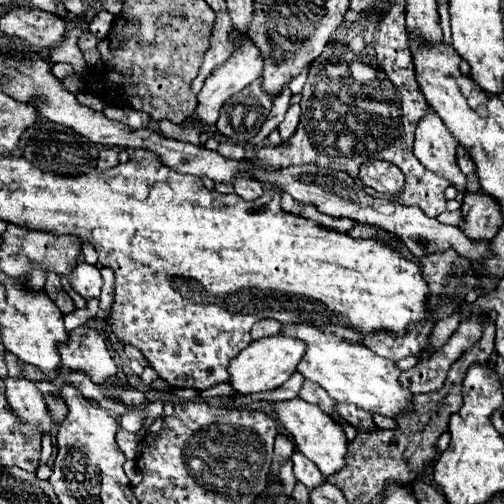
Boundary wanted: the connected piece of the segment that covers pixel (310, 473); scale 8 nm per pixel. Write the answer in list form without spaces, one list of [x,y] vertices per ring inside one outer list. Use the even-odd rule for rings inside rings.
[[[294,453],[292,455],[292,463],[294,463],[294,475],[300,483],[304,483],[308,487],[308,491],[320,487],[320,483],[324,483],[324,475],[320,475],[320,469],[304,455]]]

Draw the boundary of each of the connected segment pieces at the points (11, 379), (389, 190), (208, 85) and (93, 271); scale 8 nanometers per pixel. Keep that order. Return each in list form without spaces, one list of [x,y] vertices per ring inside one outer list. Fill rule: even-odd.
[[[12,353],[4,355],[6,363],[8,363],[8,379],[6,379],[6,399],[12,407],[12,411],[16,413],[16,417],[22,423],[30,423],[34,427],[40,427],[40,433],[52,433],[52,419],[48,415],[46,403],[40,397],[38,389],[34,387],[34,383],[26,381],[24,375],[20,373],[18,367],[18,359]]]
[[[378,159],[376,165],[370,161],[362,163],[360,179],[366,187],[372,187],[382,195],[400,195],[404,187],[404,173],[396,165],[382,159]]]
[[[232,31],[228,35],[228,41],[234,43],[234,51],[230,55],[230,59],[226,63],[222,63],[220,67],[216,67],[216,71],[212,71],[212,75],[204,81],[202,91],[198,93],[198,117],[202,123],[206,125],[214,125],[218,121],[218,113],[222,109],[222,105],[226,103],[226,99],[230,99],[234,93],[242,91],[246,85],[250,85],[254,79],[260,77],[260,71],[264,69],[264,57],[260,55],[260,49],[256,47],[256,43],[252,43],[252,39],[248,37],[244,43],[240,43],[236,39],[236,31]]]
[[[78,263],[72,273],[68,275],[70,285],[76,293],[80,293],[84,299],[98,297],[102,289],[102,275],[96,265],[90,263]]]

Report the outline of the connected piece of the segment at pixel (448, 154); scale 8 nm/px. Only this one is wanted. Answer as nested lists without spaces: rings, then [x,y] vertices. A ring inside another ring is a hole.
[[[436,113],[420,119],[414,139],[414,155],[432,173],[448,179],[456,191],[466,191],[466,175],[456,163],[456,139]]]

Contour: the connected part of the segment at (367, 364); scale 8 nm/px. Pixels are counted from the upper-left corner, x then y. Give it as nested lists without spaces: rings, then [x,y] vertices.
[[[298,325],[290,329],[282,329],[282,335],[290,335],[296,339],[302,339],[308,343],[306,355],[298,365],[298,371],[308,379],[318,383],[322,389],[328,391],[330,397],[344,403],[354,403],[372,415],[384,415],[390,419],[398,419],[412,409],[414,393],[402,387],[398,381],[402,371],[396,367],[394,361],[388,361],[384,357],[378,357],[372,349],[356,343],[348,343],[344,339],[338,339],[334,335],[326,335],[314,327]]]

